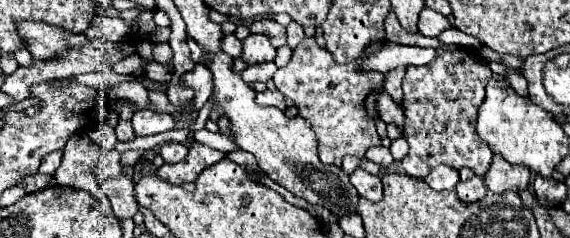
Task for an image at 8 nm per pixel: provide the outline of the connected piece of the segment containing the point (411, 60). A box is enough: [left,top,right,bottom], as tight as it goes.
[359,40,435,74]

